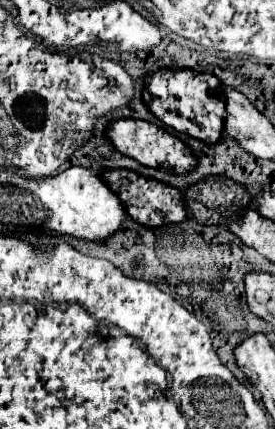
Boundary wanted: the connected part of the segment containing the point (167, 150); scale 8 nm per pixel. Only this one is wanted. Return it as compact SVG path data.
M113 119L107 129L105 129L107 139L115 145L115 149L127 157L137 159L141 165L147 167L161 167L161 169L169 169L175 173L185 173L195 169L195 157L191 155L191 151L187 149L187 145L183 145L175 135L171 135L169 131L165 131L163 127L143 121L143 119Z

